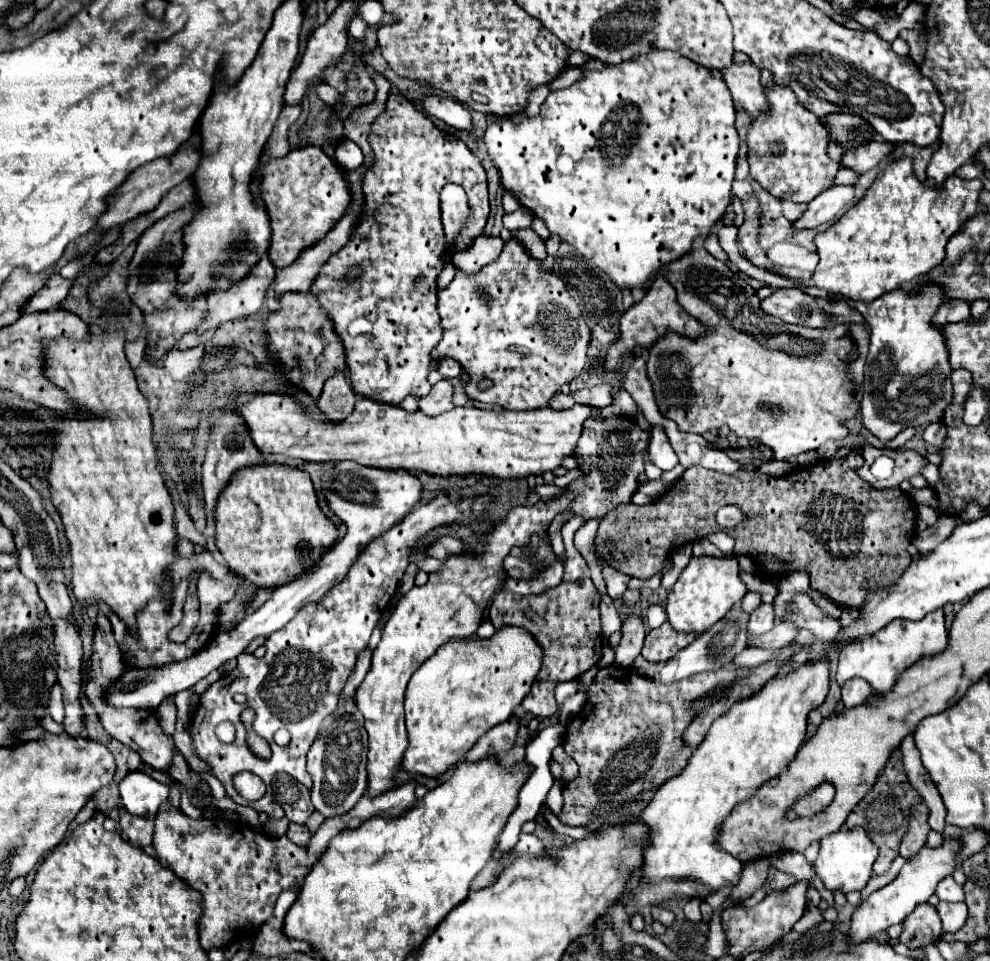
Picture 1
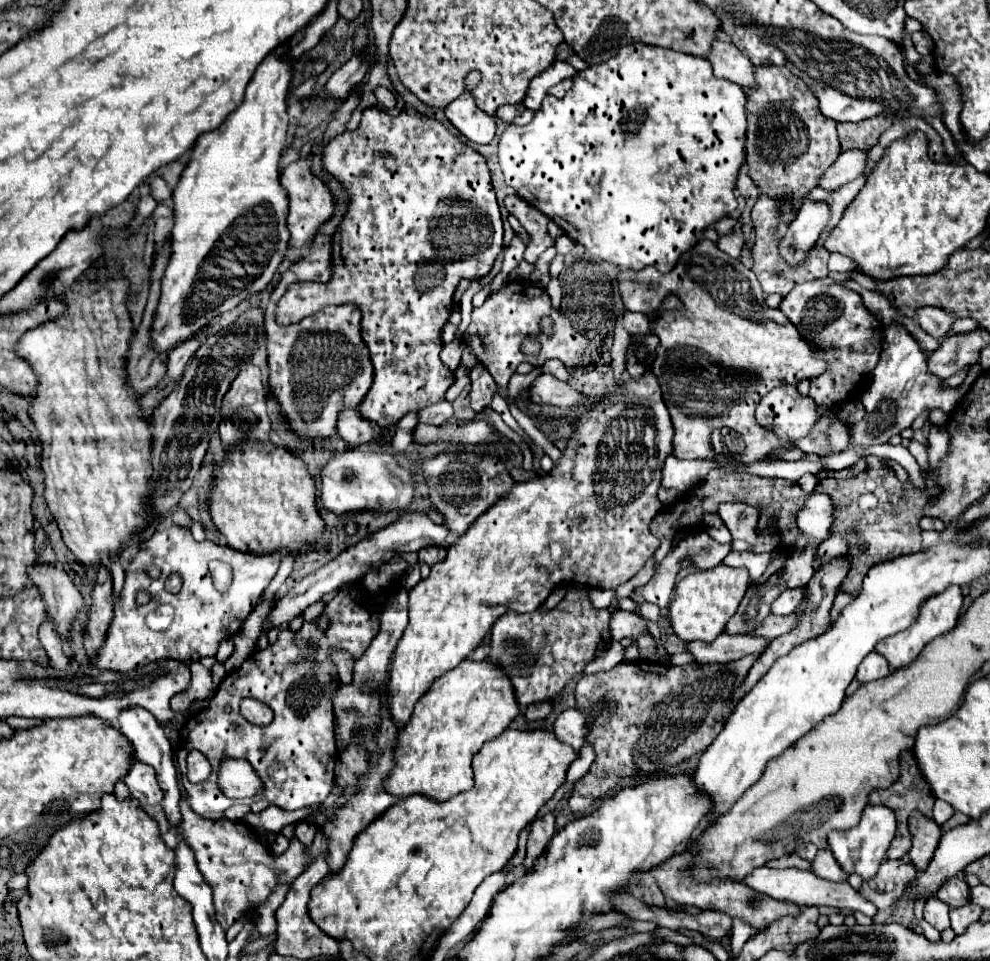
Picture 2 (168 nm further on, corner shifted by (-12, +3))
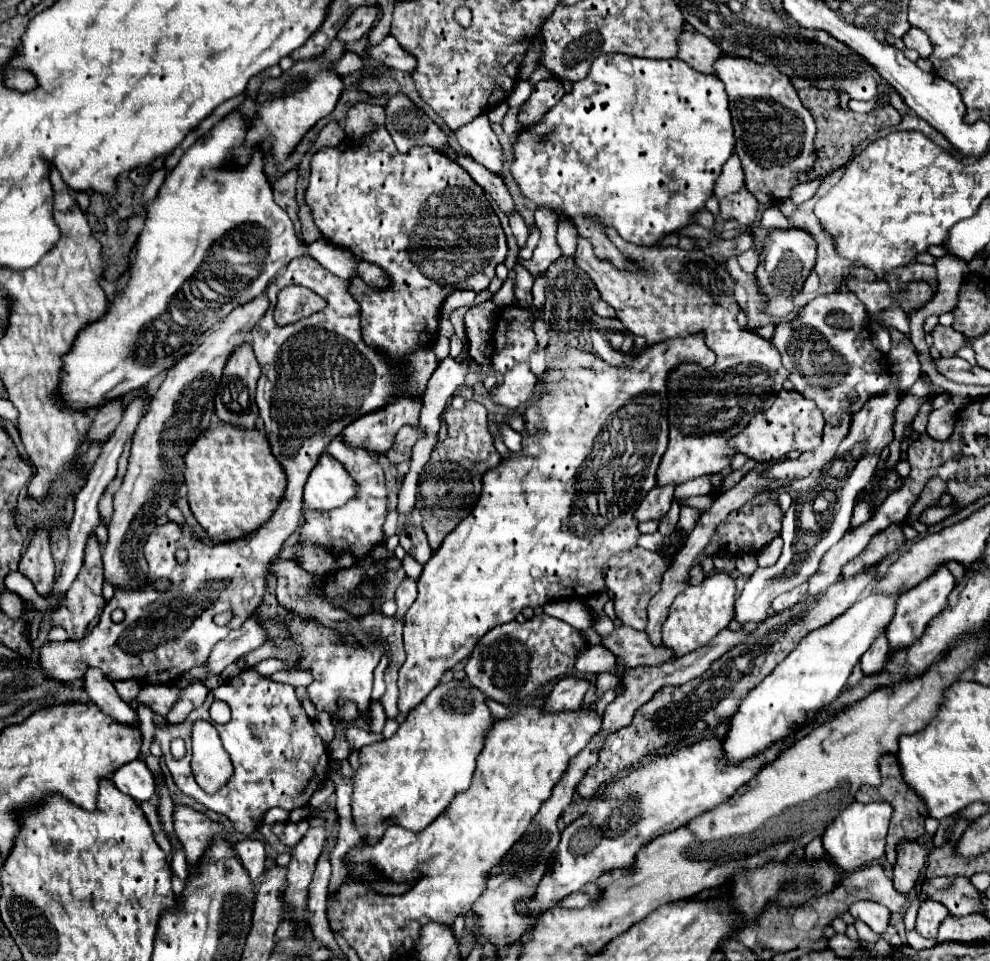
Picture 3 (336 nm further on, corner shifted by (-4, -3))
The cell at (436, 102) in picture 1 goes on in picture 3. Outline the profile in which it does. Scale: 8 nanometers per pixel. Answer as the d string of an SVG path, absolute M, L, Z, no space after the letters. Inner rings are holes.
M485 112L477 116L477 120L471 120L469 124L461 126L455 134L465 154L469 154L475 162L483 164L487 170L499 176L505 176L503 174L503 164L505 164L503 150Z

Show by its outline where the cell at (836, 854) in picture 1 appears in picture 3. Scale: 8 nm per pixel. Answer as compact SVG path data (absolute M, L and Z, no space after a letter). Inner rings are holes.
M853 802L845 812L837 814L837 820L829 824L829 828L823 834L823 846L831 860L843 870L851 872L867 862L873 862L885 854L885 836L889 828L893 808L887 802L871 802L871 804L861 804Z

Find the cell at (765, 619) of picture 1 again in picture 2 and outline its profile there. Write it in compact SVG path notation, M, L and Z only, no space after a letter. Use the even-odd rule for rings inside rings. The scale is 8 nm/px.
M795 588L795 590L785 590L785 592L781 592L781 594L775 598L775 602L773 602L773 606L771 606L771 612L777 614L777 616L791 614L791 612L801 604L801 600L803 600L803 592L801 592L799 588Z

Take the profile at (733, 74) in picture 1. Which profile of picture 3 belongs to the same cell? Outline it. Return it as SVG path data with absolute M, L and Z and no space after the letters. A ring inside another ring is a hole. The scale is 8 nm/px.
M681 32L679 40L679 52L677 58L687 62L693 70L715 74L715 60L721 56L721 50L717 44L713 44L707 36L699 32Z

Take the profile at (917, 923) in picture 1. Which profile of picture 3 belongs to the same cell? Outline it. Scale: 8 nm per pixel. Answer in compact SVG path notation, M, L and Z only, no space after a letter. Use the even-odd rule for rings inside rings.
M925 900L919 908L917 914L917 926L915 930L923 936L923 938L935 938L937 936L937 928L939 924L949 916L949 910L933 900Z

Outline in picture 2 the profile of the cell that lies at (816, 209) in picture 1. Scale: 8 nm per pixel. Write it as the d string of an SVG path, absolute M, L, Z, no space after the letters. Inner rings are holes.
M805 200L795 216L795 220L789 224L789 230L785 238L781 240L781 256L787 260L787 264L795 266L799 264L807 252L815 246L819 234L831 220L829 204L817 202L817 200Z

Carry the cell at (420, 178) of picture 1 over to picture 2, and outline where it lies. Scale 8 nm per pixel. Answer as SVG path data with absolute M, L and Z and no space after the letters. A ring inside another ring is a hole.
M373 106L367 108L363 112L361 118L361 126L355 132L343 132L341 136L335 136L323 150L323 162L327 172L331 172L335 178L339 178L347 192L349 192L349 210L343 218L343 222L339 224L341 232L337 230L333 234L333 266L331 266L331 280L325 286L317 286L315 282L295 282L287 288L287 294L281 298L279 306L277 306L277 322L279 324L295 324L299 320L303 320L305 316L321 310L327 304L353 304L361 310L361 336L371 352L371 362L375 368L373 374L373 384L367 392L367 396L363 398L363 402L359 404L359 414L367 420L377 422L377 426L381 428L391 428L393 424L397 424L407 412L419 412L425 406L431 406L433 402L439 402L445 398L447 388L455 382L451 370L441 362L439 354L443 348L441 342L441 328L443 324L449 320L451 308L453 308L453 292L459 284L461 278L481 278L485 276L493 262L497 260L501 248L503 248L503 224L501 224L501 212L499 212L499 204L493 192L493 184L491 184L491 176L489 176L489 168L485 162L485 156L481 156L477 150L469 148L467 144L463 144L457 136L453 136L437 118L429 116L429 114L421 114L421 112L401 112L399 116L389 116L385 110Z

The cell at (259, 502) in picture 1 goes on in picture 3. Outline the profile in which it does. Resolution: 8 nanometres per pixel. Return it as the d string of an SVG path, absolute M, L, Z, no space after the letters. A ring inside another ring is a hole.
M219 422L215 428L209 428L209 432L203 432L189 452L185 454L185 484L187 484L187 500L191 506L193 516L203 526L203 530L219 542L241 538L243 534L249 534L257 530L263 522L267 522L277 508L283 492L285 492L285 472L281 470L281 464L271 454L267 436L263 430L245 430L237 428L225 422Z

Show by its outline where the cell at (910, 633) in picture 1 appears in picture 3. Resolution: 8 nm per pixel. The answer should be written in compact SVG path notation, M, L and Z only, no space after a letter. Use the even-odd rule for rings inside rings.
M941 566L941 568L937 568L937 572L933 572L933 576L925 578L921 584L917 584L909 592L905 592L905 596L901 596L901 600L897 600L897 610L895 610L895 616L893 616L893 620L889 624L889 630L887 630L891 650L909 646L915 640L919 640L923 636L929 620L945 608L947 596L951 594L953 588L955 588L953 574L947 570L947 566Z

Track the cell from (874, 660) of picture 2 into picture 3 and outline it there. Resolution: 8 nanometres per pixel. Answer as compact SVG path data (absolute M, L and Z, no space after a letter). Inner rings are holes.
M881 632L881 636L877 636L877 640L873 640L873 644L865 652L865 656L861 656L863 674L871 676L871 674L879 672L883 668L883 664L887 662L887 658L889 658L889 640L885 640L885 632Z

